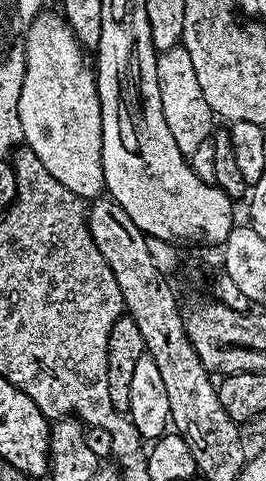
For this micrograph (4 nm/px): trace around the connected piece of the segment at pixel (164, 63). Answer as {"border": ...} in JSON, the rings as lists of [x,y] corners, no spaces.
{"border":[[[177,46],[159,53],[156,58],[158,66],[158,90],[162,90],[162,114],[166,114],[166,126],[170,126],[170,134],[174,134],[174,142],[178,142],[178,150],[189,158],[202,146],[202,142],[210,139],[214,125],[214,113],[202,95],[202,86],[198,86],[198,74],[194,74],[194,62],[190,62],[190,54],[182,46]]]}

